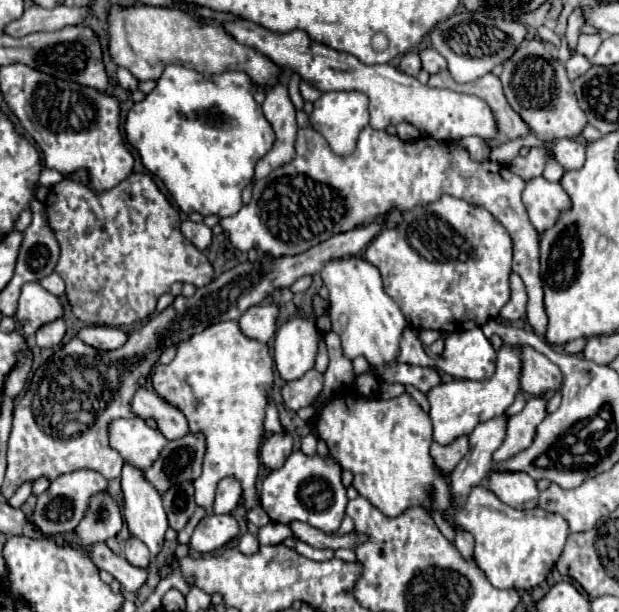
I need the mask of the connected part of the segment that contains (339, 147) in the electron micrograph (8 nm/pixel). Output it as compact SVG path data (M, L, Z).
M324 92L316 102L314 110L308 114L310 126L320 132L326 142L330 144L332 152L338 156L348 156L356 150L358 134L368 124L368 108L366 108L366 96L360 92Z

